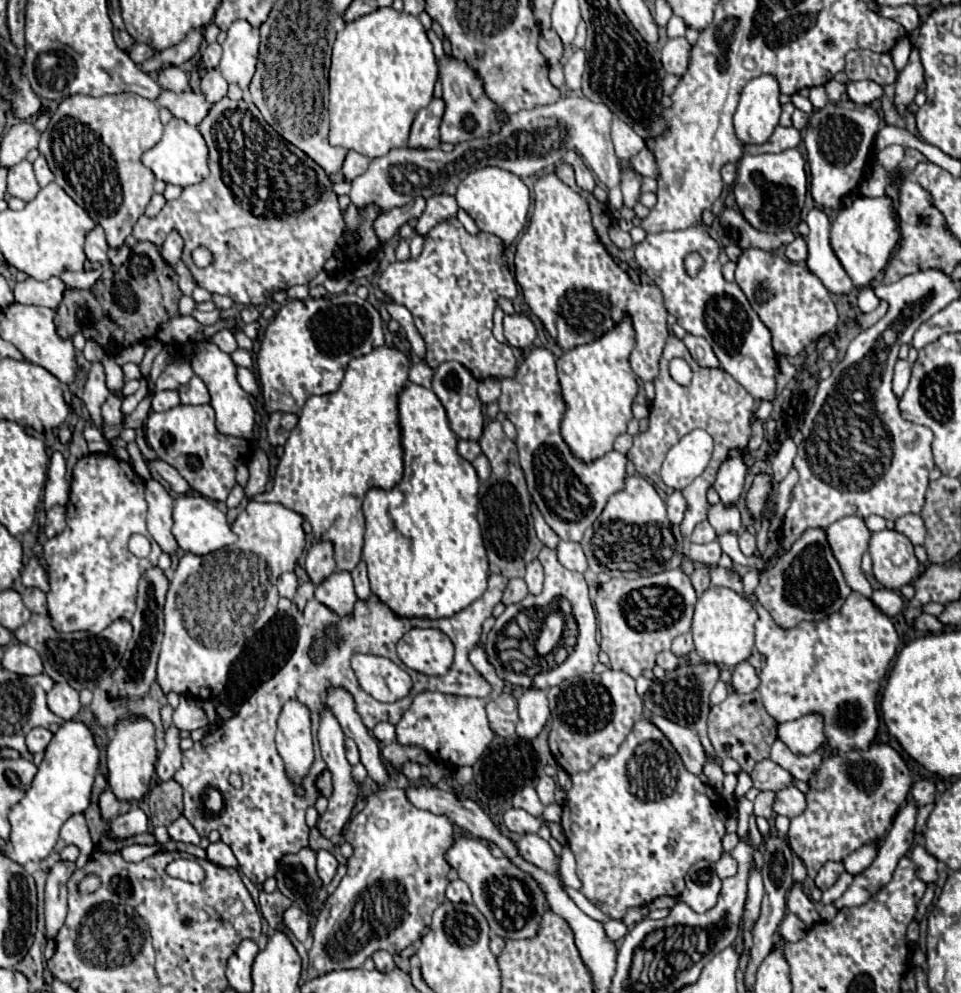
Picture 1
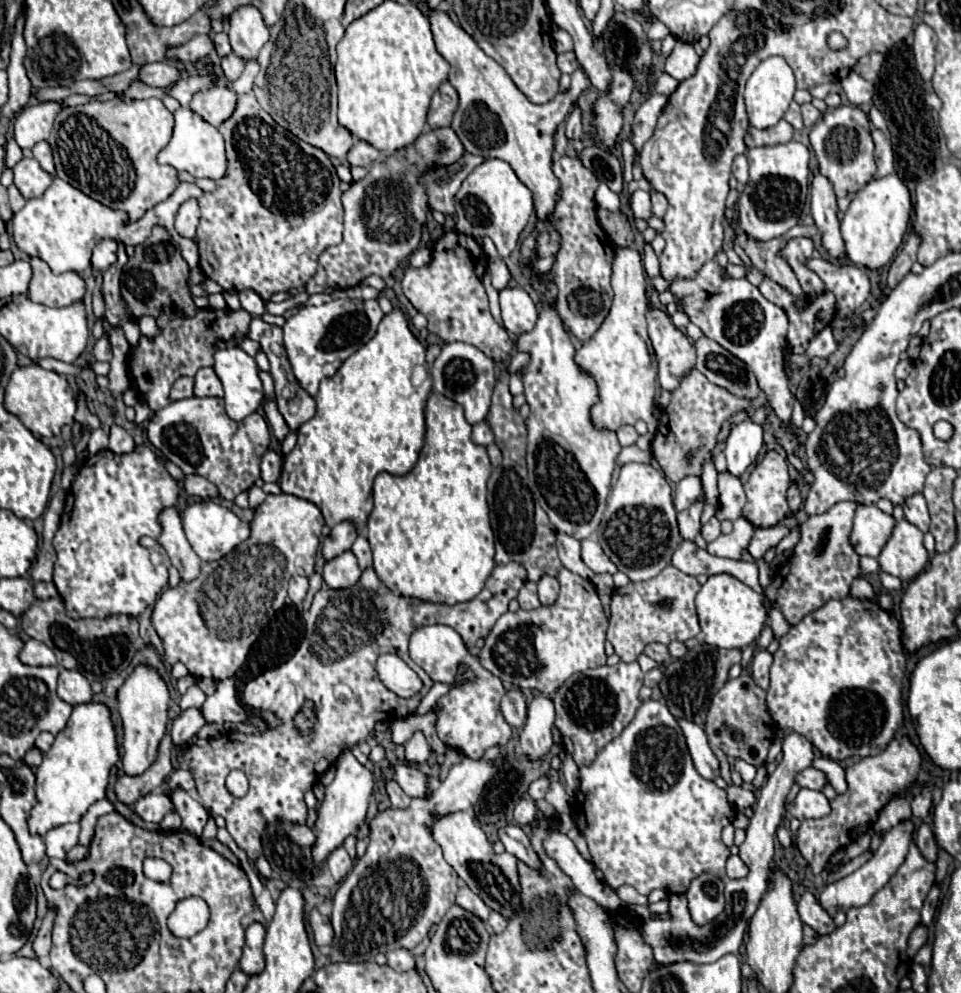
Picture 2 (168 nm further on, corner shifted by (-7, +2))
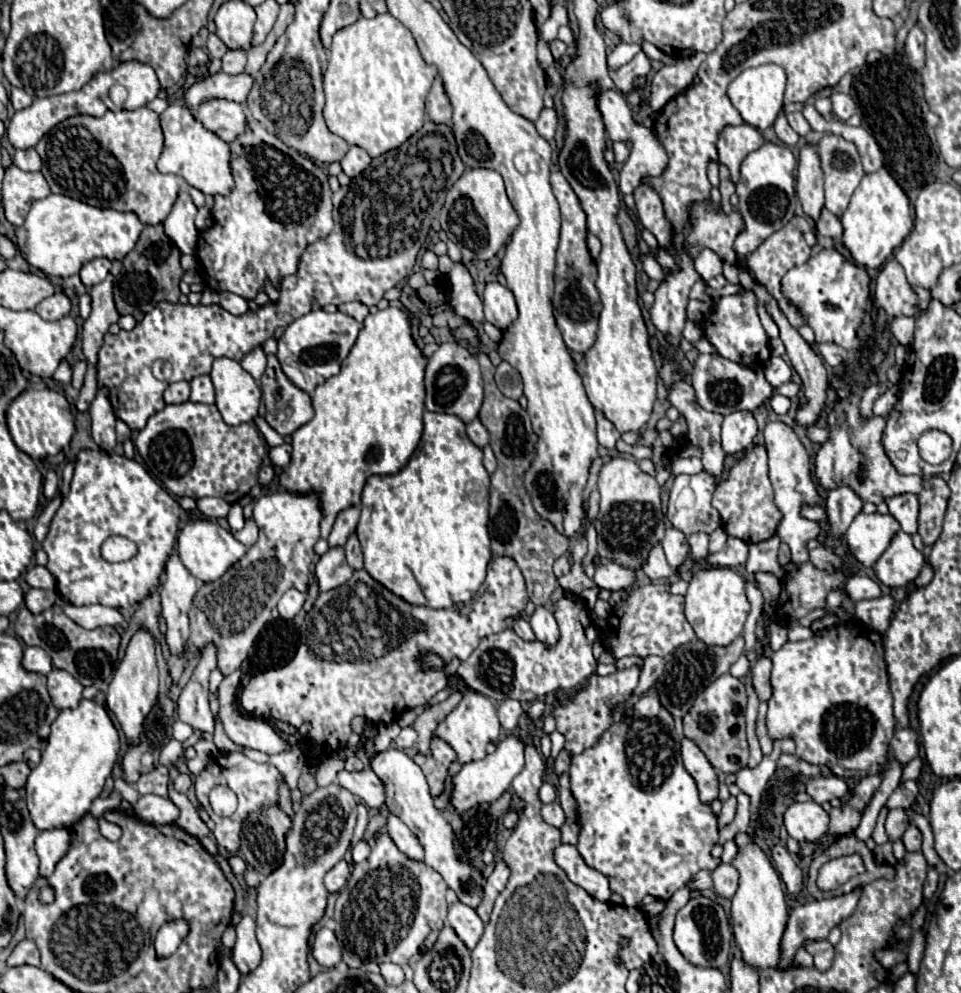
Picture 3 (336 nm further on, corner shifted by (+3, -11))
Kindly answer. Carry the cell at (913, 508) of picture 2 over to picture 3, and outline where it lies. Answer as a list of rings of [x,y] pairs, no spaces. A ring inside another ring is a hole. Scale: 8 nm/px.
[[[916,494],[894,496],[888,500],[888,508],[906,534],[918,532],[918,498],[916,498]]]

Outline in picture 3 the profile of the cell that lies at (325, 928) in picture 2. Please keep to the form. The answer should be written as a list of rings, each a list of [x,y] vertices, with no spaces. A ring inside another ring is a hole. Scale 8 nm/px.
[[[320,928],[314,936],[314,944],[312,944],[312,956],[316,958],[316,962],[324,968],[332,968],[340,962],[342,954],[338,948],[338,940],[334,936],[332,930],[328,928]]]

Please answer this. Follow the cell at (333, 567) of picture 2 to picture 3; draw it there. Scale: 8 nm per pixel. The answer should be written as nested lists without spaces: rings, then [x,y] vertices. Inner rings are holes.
[[[330,548],[316,564],[316,580],[320,592],[338,588],[340,584],[346,584],[350,578],[352,578],[352,570],[346,562],[344,548]]]

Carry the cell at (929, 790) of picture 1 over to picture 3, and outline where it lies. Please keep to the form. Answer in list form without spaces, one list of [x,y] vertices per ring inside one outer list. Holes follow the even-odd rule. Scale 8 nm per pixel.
[[[896,808],[896,810],[890,810],[888,816],[886,816],[886,834],[888,838],[894,842],[898,838],[902,838],[904,834],[904,828],[908,828],[910,824],[910,814],[908,810],[904,808]]]

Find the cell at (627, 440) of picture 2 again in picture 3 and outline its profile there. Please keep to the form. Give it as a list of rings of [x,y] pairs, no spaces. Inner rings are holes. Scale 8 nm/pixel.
[[[596,412],[596,420],[598,420],[598,442],[608,450],[616,450],[620,432],[616,432],[616,428],[600,412]]]

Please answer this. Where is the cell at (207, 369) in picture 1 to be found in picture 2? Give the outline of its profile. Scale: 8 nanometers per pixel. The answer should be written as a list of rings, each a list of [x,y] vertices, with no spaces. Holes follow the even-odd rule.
[[[240,347],[216,351],[214,371],[224,385],[226,413],[234,421],[242,421],[254,413],[264,399],[260,369],[254,357],[246,355]]]

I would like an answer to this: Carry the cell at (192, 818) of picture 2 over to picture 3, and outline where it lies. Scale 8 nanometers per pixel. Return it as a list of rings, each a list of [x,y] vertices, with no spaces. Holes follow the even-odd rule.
[[[158,764],[152,772],[140,776],[138,780],[138,792],[140,794],[156,794],[156,796],[168,796],[168,768]]]

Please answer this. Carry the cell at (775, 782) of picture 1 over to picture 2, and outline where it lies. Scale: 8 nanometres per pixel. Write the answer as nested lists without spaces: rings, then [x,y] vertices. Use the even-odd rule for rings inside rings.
[[[808,767],[806,771],[802,771],[802,773],[798,775],[796,783],[798,783],[800,787],[808,787],[808,789],[822,791],[824,785],[828,783],[828,779],[826,779],[826,773],[822,773],[822,771],[814,769],[814,767]]]

